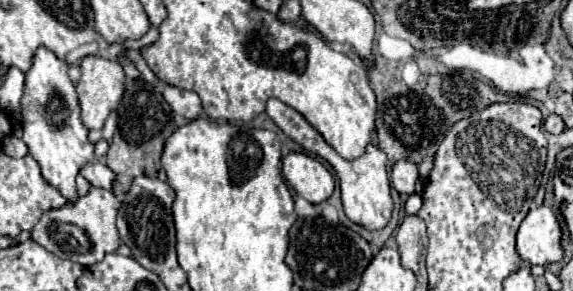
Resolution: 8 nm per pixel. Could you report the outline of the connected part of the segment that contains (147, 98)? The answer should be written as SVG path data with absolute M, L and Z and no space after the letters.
M144 78L126 80L124 96L122 96L122 102L116 112L118 112L118 126L116 126L114 138L110 142L110 150L106 154L106 164L116 174L112 192L118 196L130 188L132 178L142 176L142 174L144 176L158 174L164 142L170 136L170 132L176 128L176 124L172 120L172 110L168 108L166 100L162 98L162 92L156 86L152 86L150 82L146 82Z

